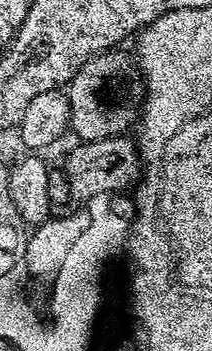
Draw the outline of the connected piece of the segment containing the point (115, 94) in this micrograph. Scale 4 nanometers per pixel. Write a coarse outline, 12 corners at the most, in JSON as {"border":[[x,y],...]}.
{"border":[[121,53],[92,56],[67,85],[81,142],[124,137],[143,80]]}

